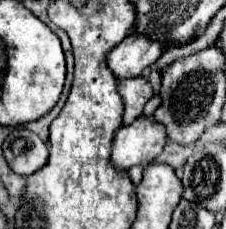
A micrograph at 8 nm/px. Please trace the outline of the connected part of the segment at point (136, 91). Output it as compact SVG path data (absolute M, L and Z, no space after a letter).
M138 75L138 77L130 77L130 79L122 79L118 81L118 93L124 99L124 125L132 123L136 117L142 115L142 109L146 105L146 101L154 95L152 85L148 83L146 77Z

